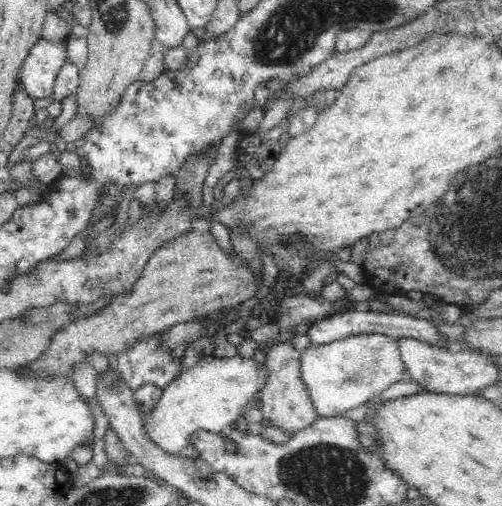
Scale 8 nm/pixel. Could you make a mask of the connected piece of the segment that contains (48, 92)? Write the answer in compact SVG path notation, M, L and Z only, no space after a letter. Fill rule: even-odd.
M41 38L30 49L19 71L22 89L29 99L51 98L55 77L67 59L67 46L63 41L47 41Z

